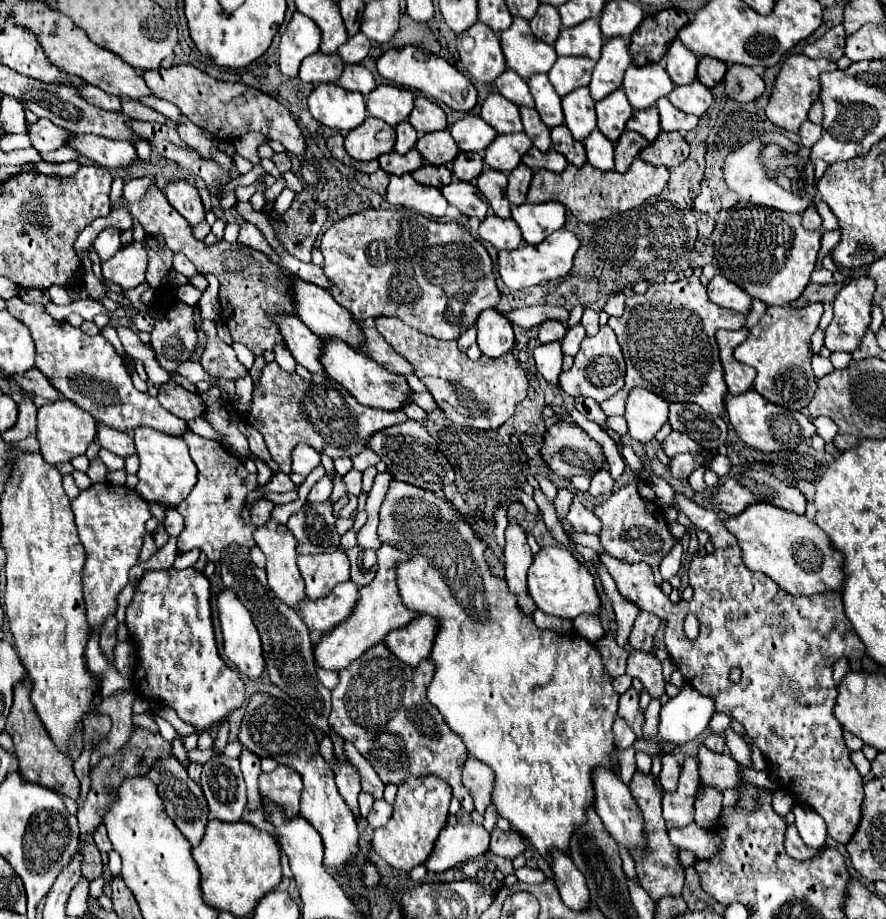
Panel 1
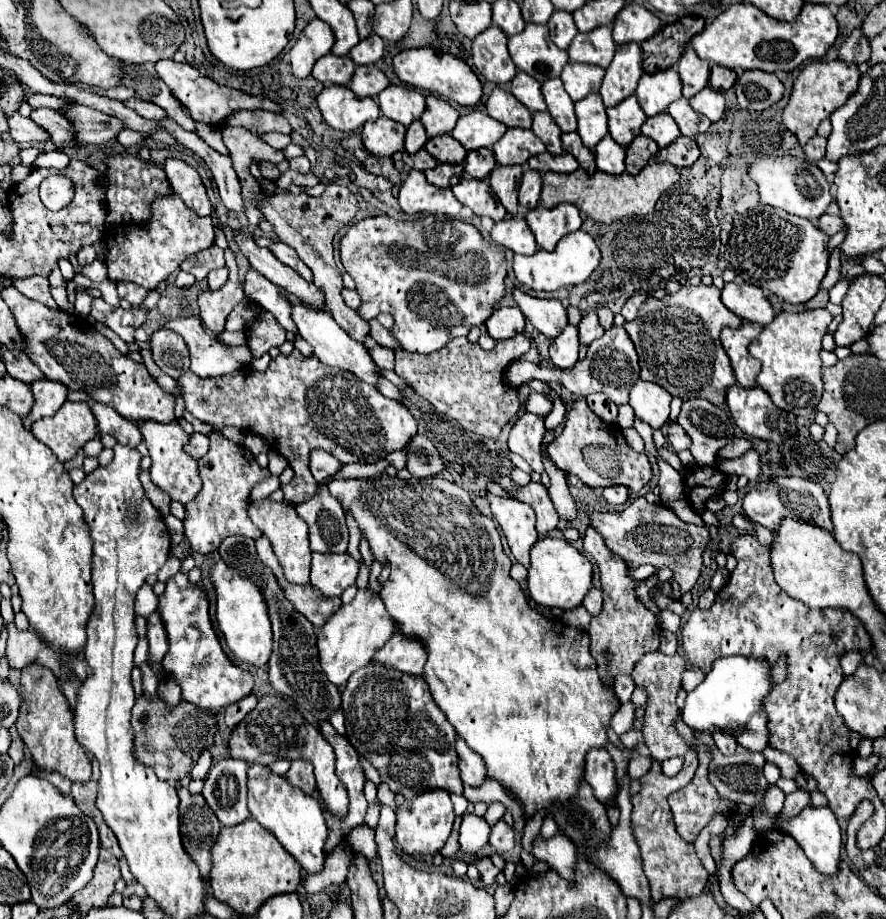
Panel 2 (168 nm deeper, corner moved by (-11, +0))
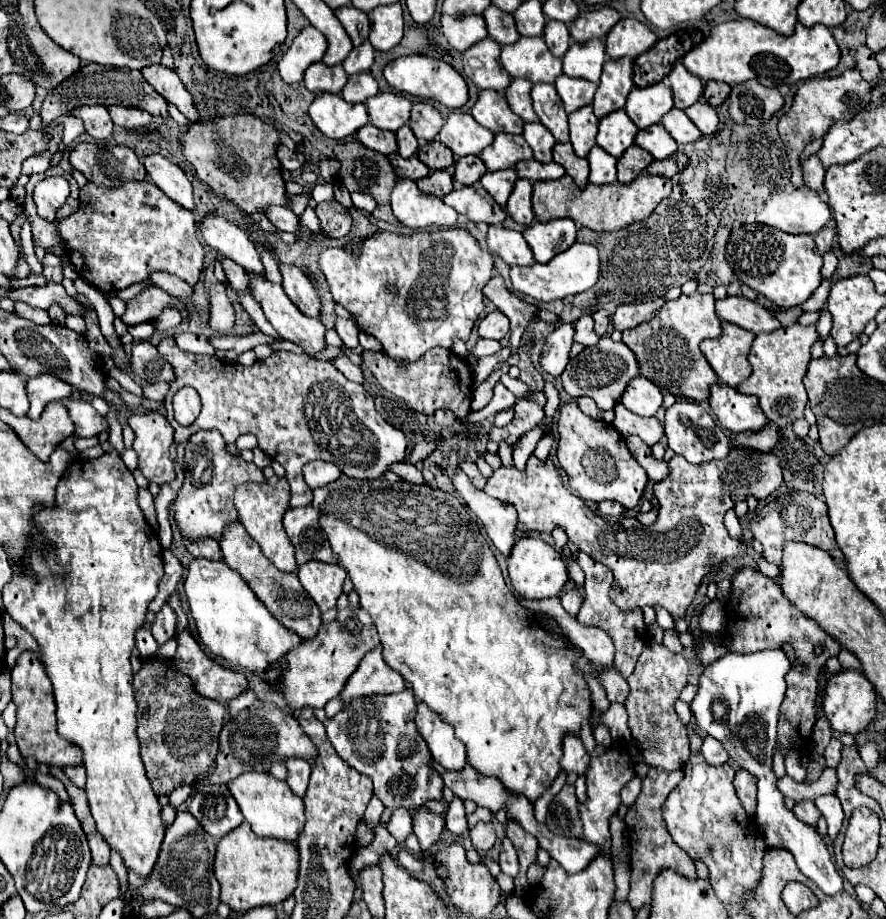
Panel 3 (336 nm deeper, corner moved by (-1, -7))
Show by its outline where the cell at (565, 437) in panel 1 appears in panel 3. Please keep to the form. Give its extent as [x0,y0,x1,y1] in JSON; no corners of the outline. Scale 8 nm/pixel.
[558,402,648,510]

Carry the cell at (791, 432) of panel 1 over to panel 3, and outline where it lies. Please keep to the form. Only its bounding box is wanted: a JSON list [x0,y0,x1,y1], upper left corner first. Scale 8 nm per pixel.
[708,384,768,434]

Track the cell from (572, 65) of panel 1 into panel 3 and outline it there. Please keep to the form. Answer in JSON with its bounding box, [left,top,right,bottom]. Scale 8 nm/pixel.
[556,74,596,114]

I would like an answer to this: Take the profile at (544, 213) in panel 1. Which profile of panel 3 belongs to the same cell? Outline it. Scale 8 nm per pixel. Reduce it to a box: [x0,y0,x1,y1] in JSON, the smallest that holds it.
[524,218,576,262]

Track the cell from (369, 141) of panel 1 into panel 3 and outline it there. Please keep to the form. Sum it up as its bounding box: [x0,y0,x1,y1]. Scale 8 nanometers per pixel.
[358,124,398,154]

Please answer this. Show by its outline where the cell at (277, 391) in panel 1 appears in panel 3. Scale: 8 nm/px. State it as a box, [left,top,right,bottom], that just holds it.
[158,338,406,506]

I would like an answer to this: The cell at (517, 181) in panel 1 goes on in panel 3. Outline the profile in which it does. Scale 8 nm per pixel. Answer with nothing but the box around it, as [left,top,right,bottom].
[506,180,534,226]

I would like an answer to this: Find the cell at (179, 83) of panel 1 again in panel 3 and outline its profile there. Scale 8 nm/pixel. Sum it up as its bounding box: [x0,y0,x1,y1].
[140,64,198,122]

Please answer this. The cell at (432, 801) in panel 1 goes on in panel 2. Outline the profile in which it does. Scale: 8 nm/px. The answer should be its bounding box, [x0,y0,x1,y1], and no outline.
[396,791,454,857]

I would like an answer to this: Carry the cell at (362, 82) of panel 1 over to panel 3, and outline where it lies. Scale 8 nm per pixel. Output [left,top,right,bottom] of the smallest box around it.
[342,74,378,104]

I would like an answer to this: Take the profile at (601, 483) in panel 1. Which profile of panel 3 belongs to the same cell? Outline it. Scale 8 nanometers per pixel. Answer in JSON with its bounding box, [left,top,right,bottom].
[598,502,624,520]

